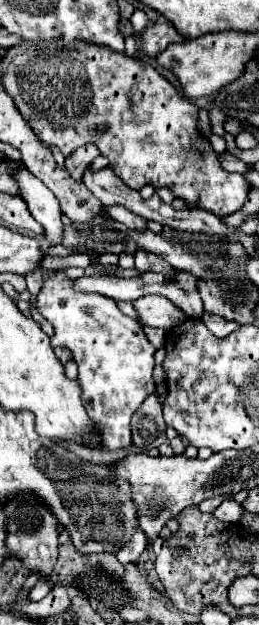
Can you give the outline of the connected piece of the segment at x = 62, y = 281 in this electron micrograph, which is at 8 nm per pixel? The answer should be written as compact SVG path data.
M63 273L47 279L43 283L41 293L37 295L39 313L53 325L55 333L51 337L51 347L65 347L71 351L73 361L79 365L79 385L81 385L81 401L85 411L89 413L89 421L95 425L97 437L101 439L101 451L117 451L127 449L131 445L131 417L139 409L139 405L155 391L153 367L155 367L155 347L143 333L139 321L123 315L117 303L109 297L101 295L85 295L73 293L71 279Z

